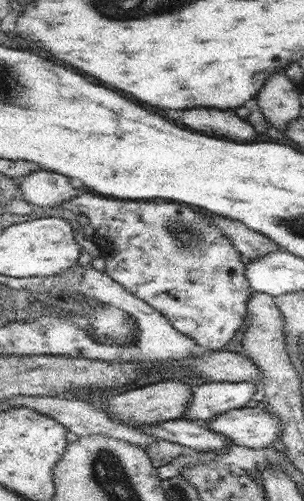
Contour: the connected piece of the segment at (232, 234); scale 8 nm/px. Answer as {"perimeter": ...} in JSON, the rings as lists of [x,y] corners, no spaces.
{"perimeter":[[[219,216],[215,220],[213,219],[213,222],[223,229],[223,233],[229,236],[229,239],[235,243],[237,249],[248,261],[282,250],[277,242],[269,239],[263,233],[253,231],[253,228],[241,220]]]}

